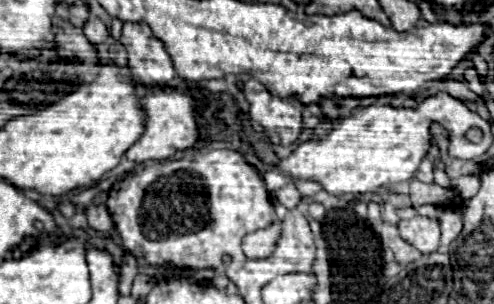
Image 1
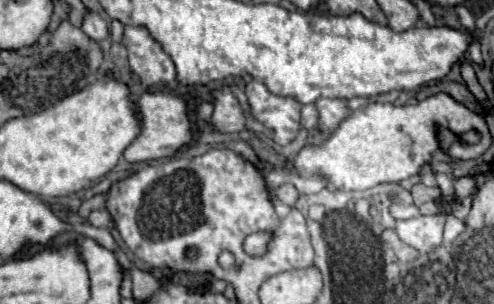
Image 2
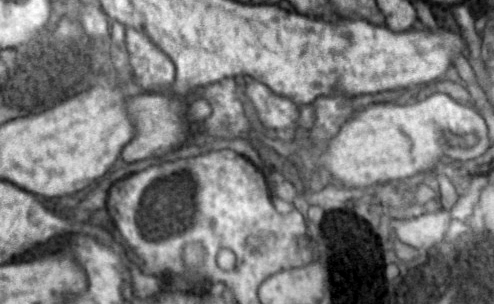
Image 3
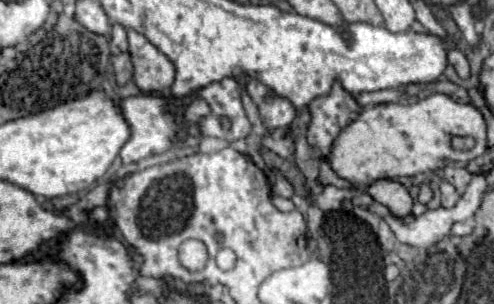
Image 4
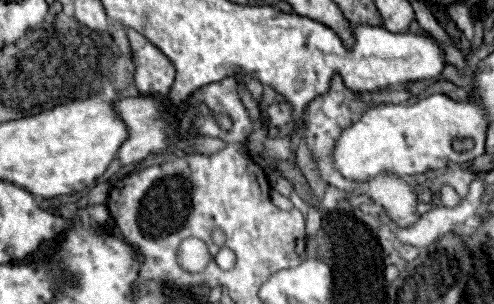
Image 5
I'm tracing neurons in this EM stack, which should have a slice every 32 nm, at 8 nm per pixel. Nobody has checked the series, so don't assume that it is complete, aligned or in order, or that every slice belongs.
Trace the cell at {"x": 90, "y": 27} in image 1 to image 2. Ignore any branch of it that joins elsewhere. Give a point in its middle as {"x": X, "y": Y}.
{"x": 94, "y": 26}

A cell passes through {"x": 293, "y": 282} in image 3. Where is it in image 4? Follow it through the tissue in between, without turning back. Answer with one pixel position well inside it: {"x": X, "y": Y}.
{"x": 299, "y": 291}

